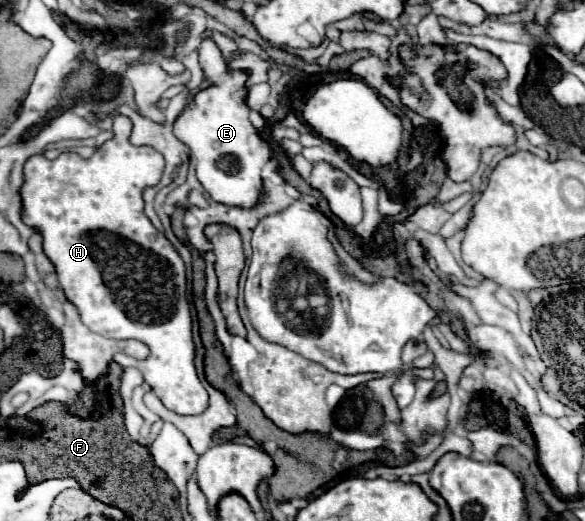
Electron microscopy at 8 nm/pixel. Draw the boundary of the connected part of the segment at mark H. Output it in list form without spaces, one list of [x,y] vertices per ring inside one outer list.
[[[112,115],[113,126],[112,131],[115,133],[113,139],[105,141],[89,159],[81,159],[77,153],[61,153],[57,159],[49,161],[45,159],[43,155],[33,155],[25,167],[23,167],[23,185],[19,189],[21,193],[21,219],[27,227],[35,229],[37,233],[41,233],[45,245],[43,245],[43,253],[49,257],[49,261],[55,265],[55,273],[57,273],[57,279],[59,279],[59,285],[65,293],[65,297],[77,307],[79,315],[81,315],[81,321],[93,331],[93,333],[99,333],[103,337],[109,337],[109,339],[137,339],[137,341],[143,341],[147,347],[149,347],[149,357],[145,361],[137,361],[133,357],[123,357],[123,359],[115,359],[119,365],[123,367],[135,367],[141,371],[143,379],[151,385],[153,393],[163,401],[163,405],[179,415],[195,415],[195,413],[203,413],[203,409],[207,407],[207,391],[203,389],[199,377],[197,377],[197,371],[195,371],[195,365],[193,365],[193,357],[195,357],[195,345],[191,341],[191,313],[189,313],[189,303],[187,303],[187,297],[185,297],[185,289],[187,289],[187,279],[185,279],[185,265],[183,265],[183,259],[179,257],[179,253],[173,249],[173,245],[167,241],[167,237],[163,233],[159,233],[151,221],[145,217],[143,213],[143,199],[141,199],[141,193],[145,187],[151,187],[151,185],[157,185],[159,179],[161,179],[161,173],[163,173],[163,155],[159,151],[155,151],[153,147],[135,147],[129,143],[127,135],[131,133],[131,121],[123,115]]]

